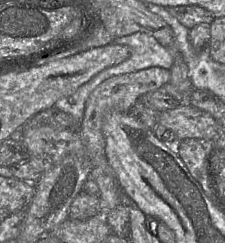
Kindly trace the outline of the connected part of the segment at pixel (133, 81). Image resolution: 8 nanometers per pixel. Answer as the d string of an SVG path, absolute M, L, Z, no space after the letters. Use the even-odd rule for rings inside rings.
M149 67L136 72L113 76L103 81L88 97L82 122L78 126L87 155L89 157L105 155L105 138L102 127L108 114L111 112L128 113L139 98L149 92L159 90L169 81L170 71L160 67Z

